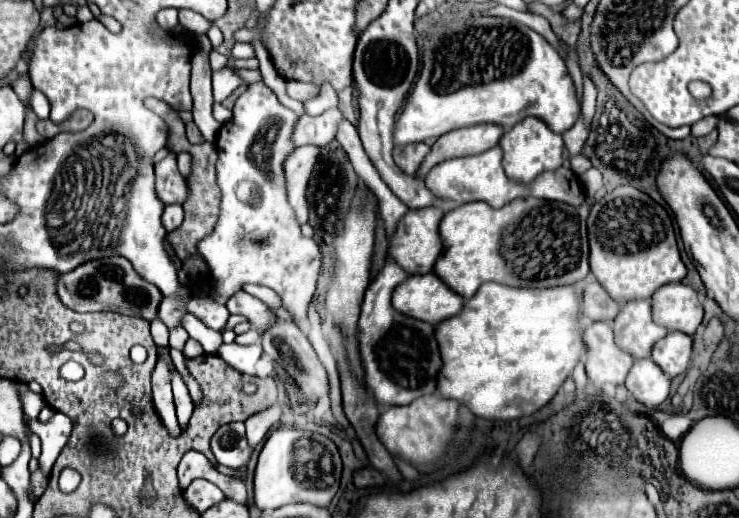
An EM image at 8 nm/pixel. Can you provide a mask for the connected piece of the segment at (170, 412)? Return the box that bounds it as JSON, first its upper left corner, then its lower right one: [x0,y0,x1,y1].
[152,354,182,436]

